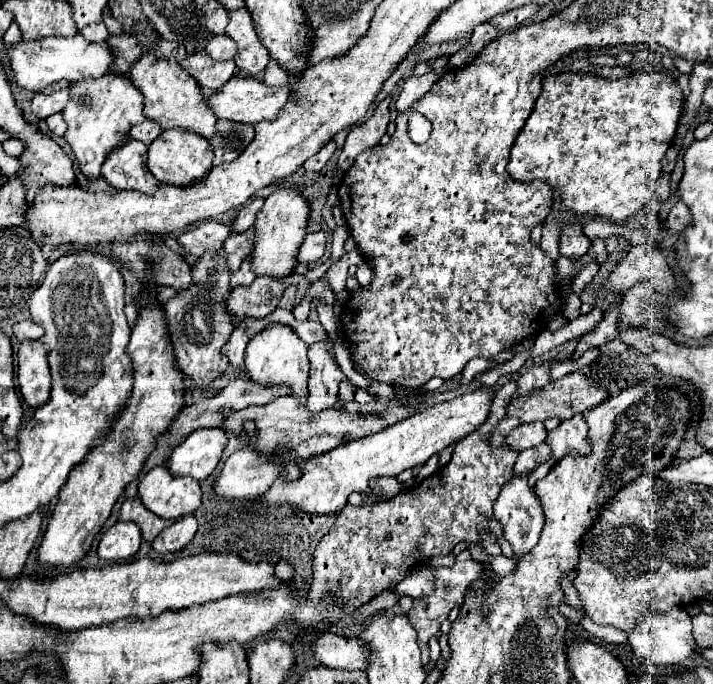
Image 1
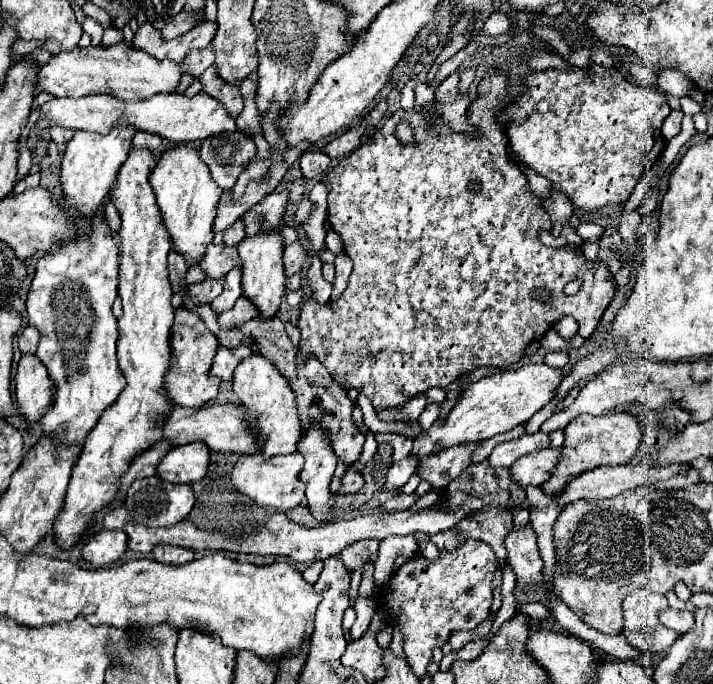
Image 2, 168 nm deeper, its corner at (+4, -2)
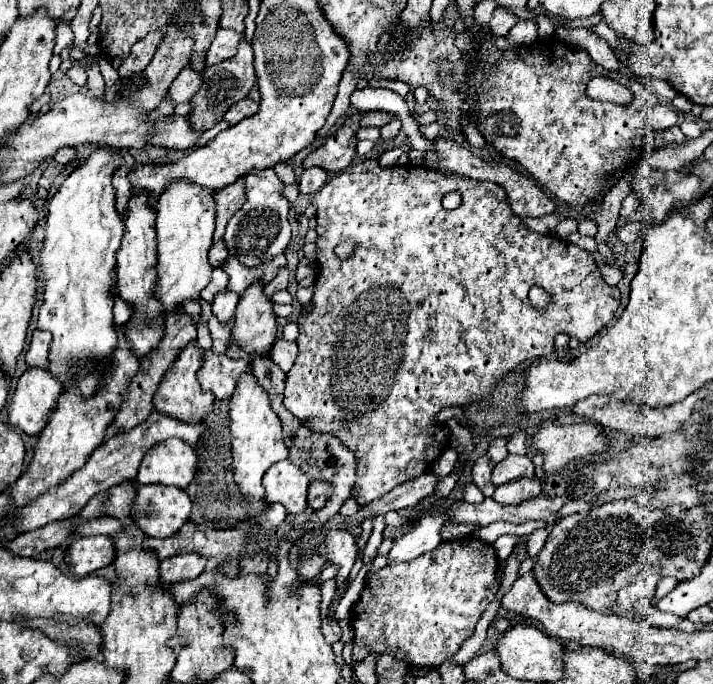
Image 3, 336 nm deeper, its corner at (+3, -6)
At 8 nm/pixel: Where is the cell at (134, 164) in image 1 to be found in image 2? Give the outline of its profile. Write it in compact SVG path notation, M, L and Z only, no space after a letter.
M132 148L108 194L122 216L118 294L124 314L118 320L118 366L128 384L114 406L104 410L98 424L86 436L84 448L72 468L64 506L54 520L54 546L60 550L70 550L88 530L94 516L114 502L120 490L120 478L136 456L162 440L164 422L172 410L172 400L164 386L172 358L170 326L174 322L174 308L170 304L172 288L168 280L168 252L172 240L170 234L166 234L160 208L156 206L156 194L148 182L148 170L154 168L154 162L156 158L150 150Z

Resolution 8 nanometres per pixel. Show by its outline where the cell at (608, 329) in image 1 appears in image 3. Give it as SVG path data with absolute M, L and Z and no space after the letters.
M505 438L495 440L495 442L489 446L487 456L489 456L491 462L495 462L495 464L501 462L501 460L505 460L505 458L507 458L507 440L505 440Z

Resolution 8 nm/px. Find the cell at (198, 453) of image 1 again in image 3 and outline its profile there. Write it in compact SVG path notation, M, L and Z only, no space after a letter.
M177 438L165 440L145 452L137 482L139 484L165 484L185 488L197 470L195 450Z

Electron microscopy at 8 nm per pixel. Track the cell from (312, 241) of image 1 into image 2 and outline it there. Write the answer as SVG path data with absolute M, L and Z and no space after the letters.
M298 240L298 242L290 244L290 246L286 246L286 250L284 250L284 264L286 264L286 274L288 276L300 272L302 266L306 264L306 260L308 260L308 252L304 248L304 242Z

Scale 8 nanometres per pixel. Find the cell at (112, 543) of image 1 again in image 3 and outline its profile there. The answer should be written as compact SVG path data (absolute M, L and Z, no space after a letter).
M87 536L75 540L67 548L67 562L73 576L89 576L95 570L109 566L115 558L111 536Z

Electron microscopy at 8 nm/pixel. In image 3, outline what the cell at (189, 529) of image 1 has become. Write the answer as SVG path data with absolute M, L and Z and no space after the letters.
M181 554L181 556L171 556L161 562L161 582L165 586L173 586L185 580L197 578L205 570L207 558L199 554Z

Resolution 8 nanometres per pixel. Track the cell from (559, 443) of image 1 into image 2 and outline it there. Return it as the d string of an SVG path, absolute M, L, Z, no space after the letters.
M562 448L538 450L536 454L530 454L526 458L520 458L518 462L514 462L510 472L522 488L526 488L528 484L540 486L542 482L546 482L546 478L550 478L554 466L558 466L560 452L562 452Z

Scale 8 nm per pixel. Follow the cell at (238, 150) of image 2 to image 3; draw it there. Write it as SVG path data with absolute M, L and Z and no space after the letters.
M255 170L255 174L247 174L245 190L247 202L243 204L243 210L229 220L223 240L229 256L237 258L247 268L253 268L271 262L275 256L285 252L291 240L291 226L287 220L289 202L283 196L283 184L273 170Z

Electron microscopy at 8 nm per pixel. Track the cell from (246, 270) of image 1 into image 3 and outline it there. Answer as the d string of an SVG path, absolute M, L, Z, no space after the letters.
M231 290L221 292L221 294L217 294L217 298L215 298L213 304L211 304L213 314L215 314L221 322L229 322L231 316L233 316L233 312L235 312L235 308L237 308L237 302L239 302L239 296L237 296L235 292L231 292Z

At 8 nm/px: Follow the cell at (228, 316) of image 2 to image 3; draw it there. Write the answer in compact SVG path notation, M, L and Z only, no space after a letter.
M215 316L209 318L207 328L209 328L211 338L213 338L211 350L213 350L215 354L223 354L223 352L225 352L225 348L227 348L225 344L227 344L227 338L229 338L229 334L231 334L231 326L233 326L233 320L223 324L223 322L219 322Z

